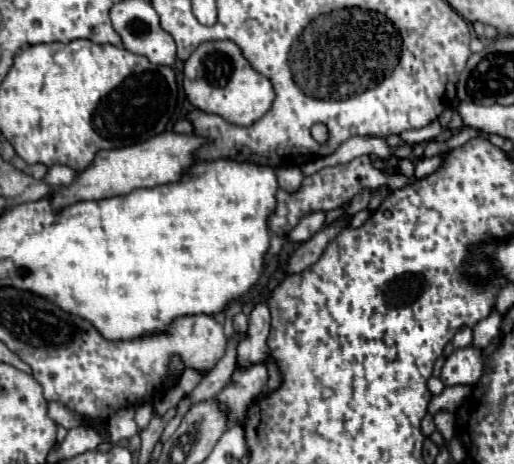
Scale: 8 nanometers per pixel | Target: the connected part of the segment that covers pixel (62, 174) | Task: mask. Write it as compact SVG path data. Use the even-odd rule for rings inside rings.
M53 165L45 177L47 183L55 185L55 187L61 187L61 185L71 185L77 177L77 171L73 171L71 167L67 165Z

